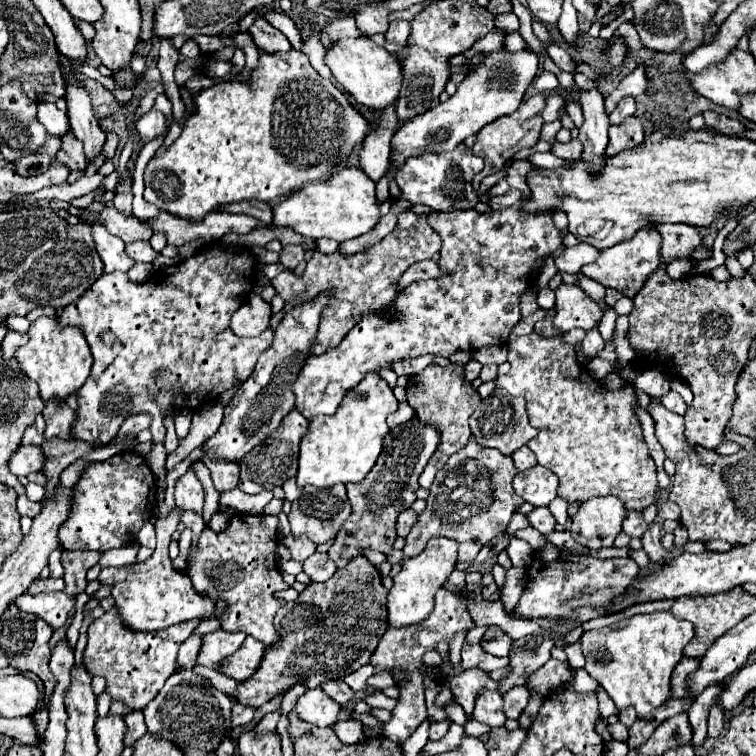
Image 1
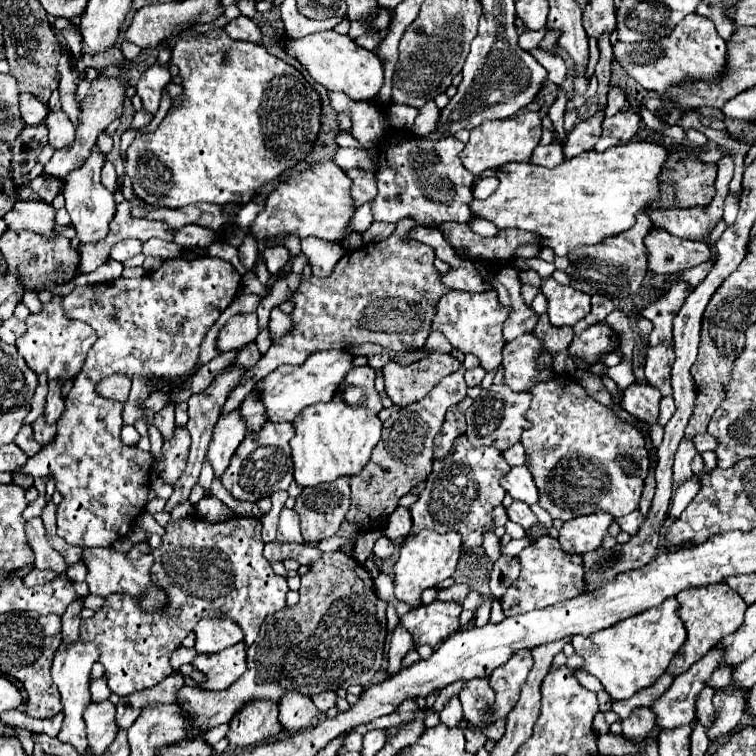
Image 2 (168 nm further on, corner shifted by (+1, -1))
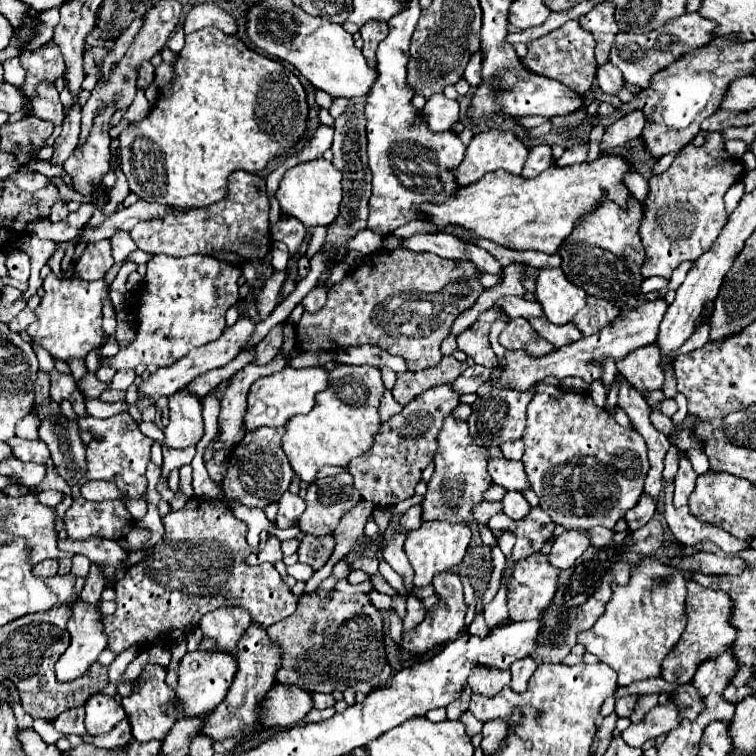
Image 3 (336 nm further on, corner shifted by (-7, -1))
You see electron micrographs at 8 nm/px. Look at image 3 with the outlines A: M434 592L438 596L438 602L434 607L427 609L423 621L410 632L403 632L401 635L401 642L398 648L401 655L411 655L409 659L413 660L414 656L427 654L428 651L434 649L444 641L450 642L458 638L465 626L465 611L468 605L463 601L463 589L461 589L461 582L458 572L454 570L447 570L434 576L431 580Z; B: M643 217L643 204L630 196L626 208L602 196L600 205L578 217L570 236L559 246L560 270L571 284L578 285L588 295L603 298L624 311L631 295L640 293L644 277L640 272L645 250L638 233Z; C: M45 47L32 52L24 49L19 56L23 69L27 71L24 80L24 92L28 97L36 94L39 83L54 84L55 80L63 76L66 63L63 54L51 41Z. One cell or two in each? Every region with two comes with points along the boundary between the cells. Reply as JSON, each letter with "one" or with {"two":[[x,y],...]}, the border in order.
{"A":"one","B":"one","C":"one"}

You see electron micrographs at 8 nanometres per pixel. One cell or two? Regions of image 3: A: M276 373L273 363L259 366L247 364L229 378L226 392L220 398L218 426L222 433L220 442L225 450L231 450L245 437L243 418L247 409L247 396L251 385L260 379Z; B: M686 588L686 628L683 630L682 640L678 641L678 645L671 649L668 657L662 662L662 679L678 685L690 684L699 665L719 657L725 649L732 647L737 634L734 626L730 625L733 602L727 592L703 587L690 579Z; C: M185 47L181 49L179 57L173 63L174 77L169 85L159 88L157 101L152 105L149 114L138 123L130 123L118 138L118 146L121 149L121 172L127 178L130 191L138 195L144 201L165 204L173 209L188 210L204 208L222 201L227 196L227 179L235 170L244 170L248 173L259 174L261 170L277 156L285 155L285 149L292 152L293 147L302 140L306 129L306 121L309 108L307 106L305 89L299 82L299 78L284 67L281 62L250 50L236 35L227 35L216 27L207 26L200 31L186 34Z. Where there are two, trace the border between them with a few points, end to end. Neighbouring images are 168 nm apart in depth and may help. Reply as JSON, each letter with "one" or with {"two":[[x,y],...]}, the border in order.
{"A":"one","B":"one","C":"one"}

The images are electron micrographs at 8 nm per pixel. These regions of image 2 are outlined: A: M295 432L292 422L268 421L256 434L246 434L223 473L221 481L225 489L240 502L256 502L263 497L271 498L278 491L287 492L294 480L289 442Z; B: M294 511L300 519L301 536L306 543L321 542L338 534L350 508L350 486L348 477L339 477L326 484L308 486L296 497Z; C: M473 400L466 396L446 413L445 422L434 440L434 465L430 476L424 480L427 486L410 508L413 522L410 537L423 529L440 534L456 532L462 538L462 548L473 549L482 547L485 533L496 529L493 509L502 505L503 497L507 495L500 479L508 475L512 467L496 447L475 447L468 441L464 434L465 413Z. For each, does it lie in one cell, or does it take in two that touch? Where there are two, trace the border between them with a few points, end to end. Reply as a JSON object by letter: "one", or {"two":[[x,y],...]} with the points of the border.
{"A":"one","B":"one","C":{"two":[[464,434],[461,434],[452,443],[446,455],[434,460]]}}

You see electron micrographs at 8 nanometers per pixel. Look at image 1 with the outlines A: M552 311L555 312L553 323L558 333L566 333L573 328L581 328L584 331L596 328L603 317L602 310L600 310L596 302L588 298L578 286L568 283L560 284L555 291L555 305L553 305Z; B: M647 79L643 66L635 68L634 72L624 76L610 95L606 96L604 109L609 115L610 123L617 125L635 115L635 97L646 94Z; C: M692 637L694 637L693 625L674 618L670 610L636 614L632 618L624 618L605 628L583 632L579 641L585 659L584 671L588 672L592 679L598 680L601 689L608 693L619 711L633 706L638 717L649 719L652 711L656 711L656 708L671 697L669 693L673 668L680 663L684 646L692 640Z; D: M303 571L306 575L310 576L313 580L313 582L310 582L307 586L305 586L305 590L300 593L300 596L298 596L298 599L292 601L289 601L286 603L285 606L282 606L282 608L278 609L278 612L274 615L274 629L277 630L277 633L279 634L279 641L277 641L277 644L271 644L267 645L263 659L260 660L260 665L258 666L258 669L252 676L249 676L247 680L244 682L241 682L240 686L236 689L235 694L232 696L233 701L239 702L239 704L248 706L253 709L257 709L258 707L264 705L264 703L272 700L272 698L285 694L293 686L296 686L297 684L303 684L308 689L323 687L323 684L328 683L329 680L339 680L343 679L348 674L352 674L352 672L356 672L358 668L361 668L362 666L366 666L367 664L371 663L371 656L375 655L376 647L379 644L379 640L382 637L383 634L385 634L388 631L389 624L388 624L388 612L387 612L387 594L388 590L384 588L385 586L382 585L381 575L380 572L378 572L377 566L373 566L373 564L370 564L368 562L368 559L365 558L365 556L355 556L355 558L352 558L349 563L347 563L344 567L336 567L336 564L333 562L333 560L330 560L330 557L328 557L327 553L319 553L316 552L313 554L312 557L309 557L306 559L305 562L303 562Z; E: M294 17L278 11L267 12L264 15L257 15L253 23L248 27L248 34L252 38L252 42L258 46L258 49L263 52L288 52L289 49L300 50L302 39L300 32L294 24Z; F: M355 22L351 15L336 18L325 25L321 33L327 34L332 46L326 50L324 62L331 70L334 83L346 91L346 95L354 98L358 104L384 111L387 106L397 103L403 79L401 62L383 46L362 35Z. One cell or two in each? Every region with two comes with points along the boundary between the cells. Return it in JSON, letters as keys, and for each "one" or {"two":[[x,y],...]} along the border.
{"A":"one","B":{"two":[[634,97],[624,95],[609,114]]},"C":"one","D":{"two":[[337,567],[329,578],[313,582]]},"E":{"two":[[264,15],[263,17],[287,39],[292,48]]},"F":{"two":[[363,35],[344,37],[332,43]]}}

